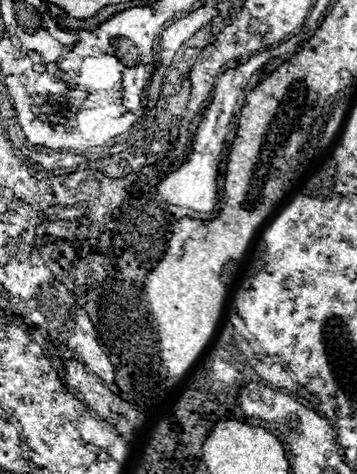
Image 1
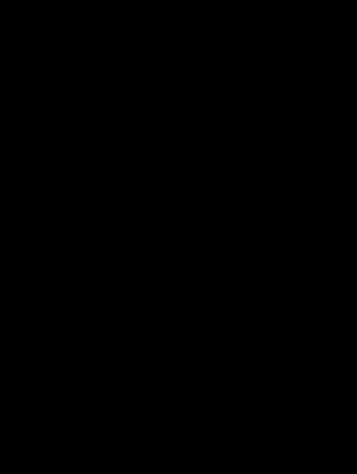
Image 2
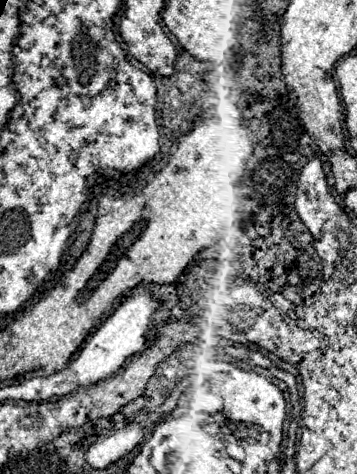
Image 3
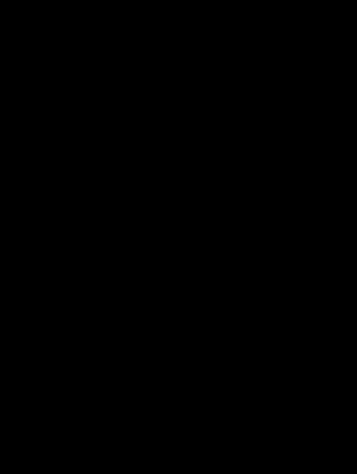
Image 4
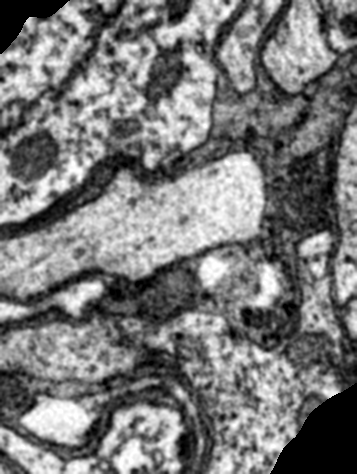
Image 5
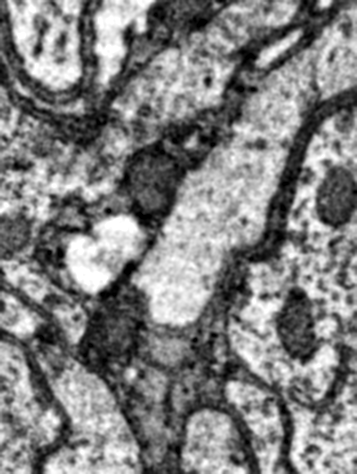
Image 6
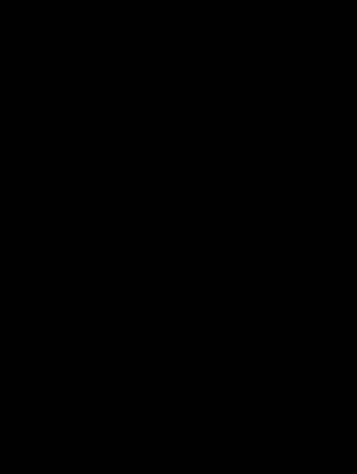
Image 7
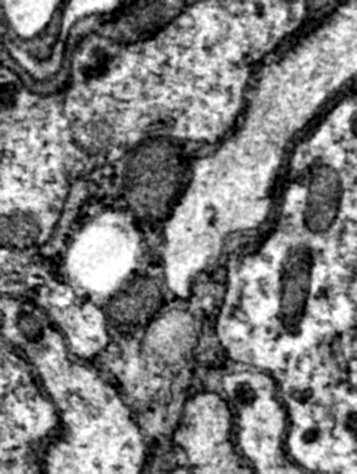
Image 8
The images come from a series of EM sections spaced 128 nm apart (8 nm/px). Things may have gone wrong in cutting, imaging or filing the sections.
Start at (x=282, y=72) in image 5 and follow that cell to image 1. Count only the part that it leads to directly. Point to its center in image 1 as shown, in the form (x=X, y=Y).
(x=244, y=461)

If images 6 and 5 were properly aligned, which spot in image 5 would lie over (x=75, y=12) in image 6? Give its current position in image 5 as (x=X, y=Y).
(x=99, y=472)

